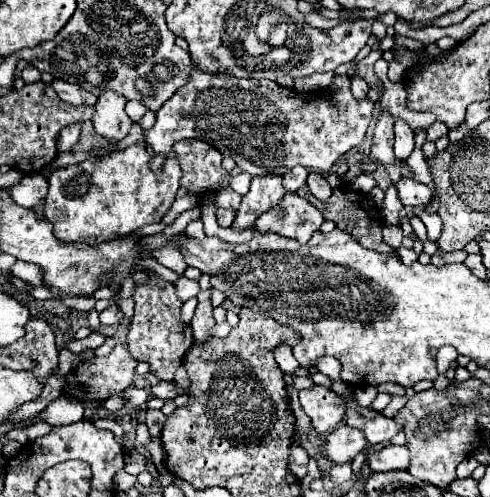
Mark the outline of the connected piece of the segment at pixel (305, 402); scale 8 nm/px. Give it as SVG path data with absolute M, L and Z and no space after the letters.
M313 384L309 390L301 390L299 400L305 414L311 418L313 430L319 434L333 430L345 416L345 400L327 386Z

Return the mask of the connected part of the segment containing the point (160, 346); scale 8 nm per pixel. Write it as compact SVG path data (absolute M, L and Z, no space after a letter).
M147 272L147 276L149 280L145 284L137 284L133 292L135 294L135 316L129 326L127 344L135 360L147 362L151 372L159 380L171 382L175 370L181 366L183 354L193 346L193 332L191 332L191 326L181 320L183 302L179 300L175 292L175 284L161 280L155 272Z

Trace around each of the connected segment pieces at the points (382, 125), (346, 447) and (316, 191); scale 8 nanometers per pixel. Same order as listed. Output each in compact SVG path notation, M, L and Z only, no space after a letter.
M381 112L379 122L373 132L373 146L371 146L371 158L381 164L393 164L393 116L389 112Z
M343 424L327 436L325 444L321 446L321 454L333 464L343 464L353 460L365 446L367 440L359 434L359 430L351 430L351 426Z
M311 172L307 176L307 186L313 192L313 196L319 198L319 200L327 200L331 196L331 192L333 192L333 188L325 180L325 176L323 174L317 174L317 172Z

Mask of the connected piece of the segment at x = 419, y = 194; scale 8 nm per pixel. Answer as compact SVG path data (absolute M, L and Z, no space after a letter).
M401 178L399 182L395 182L395 188L403 206L411 206L411 208L421 206L431 198L431 190L425 184L411 178Z

